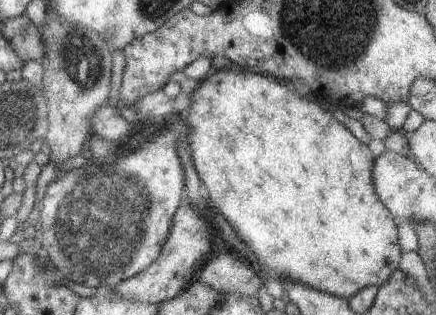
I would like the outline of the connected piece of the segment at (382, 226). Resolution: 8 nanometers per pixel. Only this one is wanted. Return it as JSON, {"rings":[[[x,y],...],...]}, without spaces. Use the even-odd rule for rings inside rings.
{"rings":[[[232,66],[230,70],[216,70],[212,68],[206,77],[200,80],[188,94],[190,103],[183,114],[171,117],[167,120],[167,126],[157,136],[152,136],[145,142],[129,152],[125,156],[118,158],[111,165],[98,166],[95,161],[87,162],[82,168],[74,168],[57,176],[45,189],[44,197],[41,201],[40,222],[41,230],[38,230],[38,239],[47,253],[46,258],[58,271],[58,274],[65,281],[77,282],[79,284],[104,290],[117,286],[118,282],[132,277],[149,266],[157,255],[169,234],[171,219],[177,207],[184,201],[184,178],[181,162],[175,152],[175,139],[180,139],[190,152],[195,170],[201,182],[205,185],[208,194],[209,204],[213,210],[222,214],[222,217],[234,228],[234,233],[242,240],[242,244],[254,256],[254,266],[259,273],[265,276],[285,277],[290,281],[312,286],[314,289],[322,290],[326,293],[348,299],[354,292],[361,287],[376,286],[383,284],[386,278],[398,268],[400,256],[399,245],[397,244],[397,227],[393,222],[393,215],[383,206],[379,197],[375,194],[371,169],[374,161],[373,154],[367,145],[361,144],[343,126],[338,123],[330,112],[323,110],[315,102],[310,102],[304,97],[303,93],[297,92],[285,82],[267,73],[248,71],[247,69]]]}

